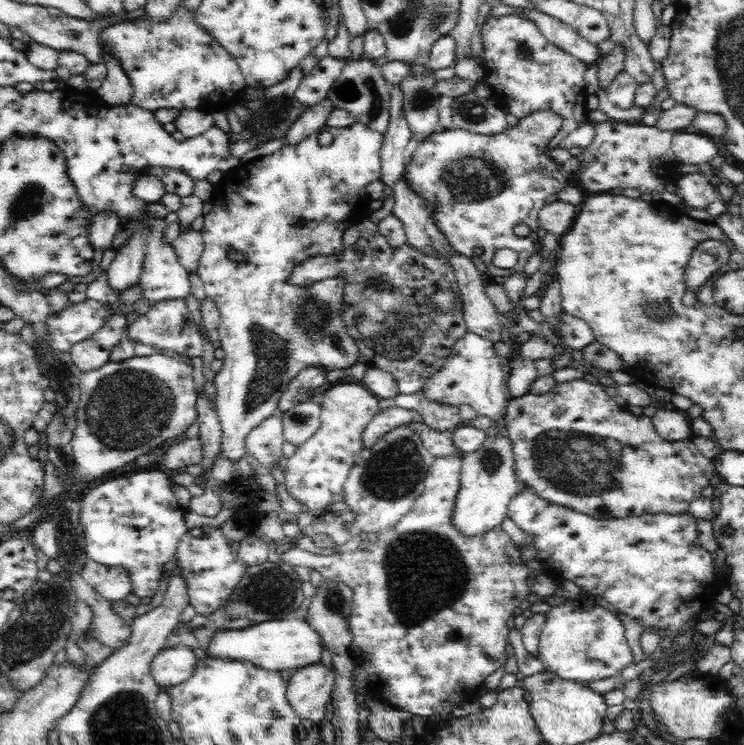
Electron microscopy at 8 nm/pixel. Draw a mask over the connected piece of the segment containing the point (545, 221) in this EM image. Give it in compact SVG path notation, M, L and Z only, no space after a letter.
M552 202L540 210L537 222L539 226L560 238L572 227L578 208L566 202Z

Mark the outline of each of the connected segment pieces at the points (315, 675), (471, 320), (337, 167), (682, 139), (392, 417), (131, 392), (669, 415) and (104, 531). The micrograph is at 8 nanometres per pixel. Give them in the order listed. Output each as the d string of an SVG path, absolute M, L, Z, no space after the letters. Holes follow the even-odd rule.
M314 662L296 668L286 682L286 699L296 715L320 726L335 686L335 674L322 662Z
M457 254L450 260L451 266L456 270L455 278L462 298L462 313L467 331L495 345L502 340L500 314L484 289L482 274L472 259Z
M358 119L347 127L330 127L324 125L302 140L300 144L296 144L296 146L283 146L274 153L260 159L241 163L236 169L225 173L222 184L218 184L214 187L213 196L210 201L213 205L213 210L204 217L204 228L202 228L201 231L204 249L195 277L200 278L207 299L211 300L219 310L220 320L217 330L218 336L220 337L220 348L224 350L224 359L221 369L215 373L212 382L214 386L211 391L215 399L214 404L216 413L218 413L218 420L222 427L222 445L220 452L223 452L224 456L232 460L240 460L240 456L246 449L245 440L247 439L248 433L257 424L260 424L261 420L268 418L275 408L278 408L279 398L282 396L284 389L290 384L290 381L298 374L298 371L308 367L319 366L324 366L328 368L328 370L334 370L335 368L345 368L348 370L350 366L357 362L357 351L354 346L354 341L348 335L339 313L343 305L345 293L346 283L344 280L334 277L302 288L301 286L291 286L291 284L288 284L286 277L292 272L292 268L294 268L296 264L304 262L306 258L312 258L312 256L318 255L325 257L343 255L345 249L342 243L344 232L351 227L357 226L362 220L368 219L368 216L370 216L369 204L373 202L373 198L366 193L365 188L370 182L378 180L380 174L379 150L382 141L382 134L360 122ZM322 132L330 132L330 134L332 134L332 142L330 142L330 144L320 144L318 138L320 138ZM230 252L242 254L244 260L240 260L240 262L230 260L230 258L228 258Z
M689 129L673 134L671 149L681 164L703 165L717 155L715 139Z
M392 406L376 414L367 422L361 434L361 445L370 448L381 436L407 422L423 422L420 412Z
M162 353L136 356L120 361L105 362L98 368L83 372L80 379L80 406L76 410L76 430L70 446L76 471L76 481L96 480L114 468L133 462L138 456L151 452L158 444L186 432L195 422L195 392L193 369L178 357Z
M660 406L651 418L655 431L668 442L678 442L692 438L688 419L683 412L671 406Z
M153 468L136 472L128 478L114 478L92 488L81 499L79 521L85 536L85 552L89 560L104 566L120 566L132 579L132 594L146 598L154 596L158 590L158 580L162 576L161 566L171 560L177 540L188 530L184 524L185 509L176 501L170 491L170 473Z

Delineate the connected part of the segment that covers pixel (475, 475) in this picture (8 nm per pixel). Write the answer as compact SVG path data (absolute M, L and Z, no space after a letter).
M487 437L476 452L462 454L459 489L451 514L454 530L466 538L482 536L503 523L512 497L520 490L516 480L513 445L510 439Z

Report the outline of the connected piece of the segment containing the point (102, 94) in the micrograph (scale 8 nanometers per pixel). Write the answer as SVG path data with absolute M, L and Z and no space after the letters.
M108 51L103 52L101 62L105 64L107 75L100 88L94 91L99 100L103 105L112 107L130 103L132 89L122 63L118 63L118 59Z

